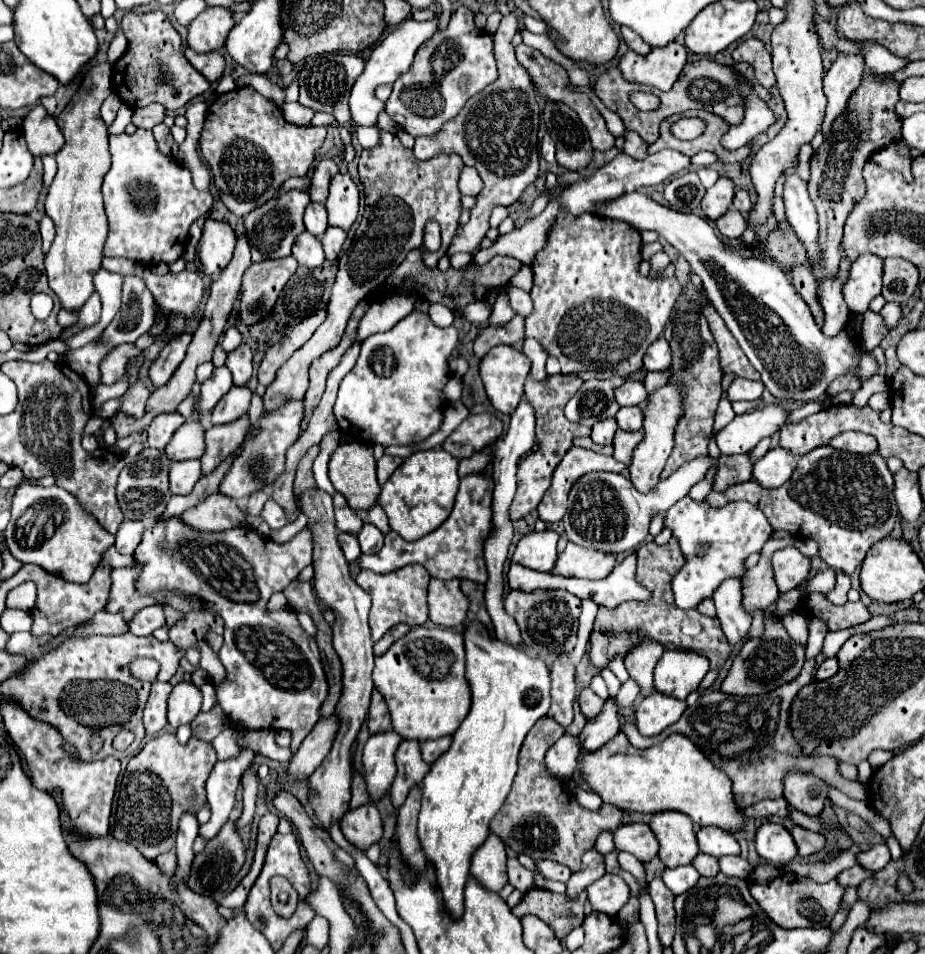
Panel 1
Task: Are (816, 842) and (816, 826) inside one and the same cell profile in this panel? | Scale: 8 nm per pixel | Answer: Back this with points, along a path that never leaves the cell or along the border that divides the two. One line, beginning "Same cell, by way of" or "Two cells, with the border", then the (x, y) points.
Two cells, with the border (789, 817), (796, 825), (802, 826), (803, 828), (806, 828), (807, 830), (812, 830), (816, 833), (822, 833)

